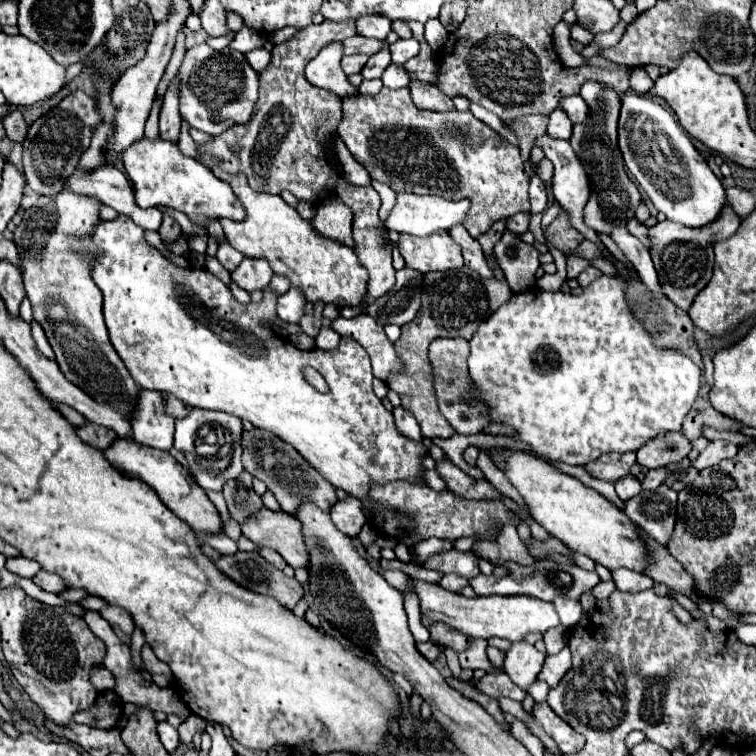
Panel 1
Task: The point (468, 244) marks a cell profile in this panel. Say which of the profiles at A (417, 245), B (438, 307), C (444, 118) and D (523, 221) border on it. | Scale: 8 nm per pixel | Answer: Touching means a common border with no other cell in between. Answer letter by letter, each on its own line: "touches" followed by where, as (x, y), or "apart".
A: touches (459, 244)
B: touches (477, 273)
C: touches (468, 232)
D: apart

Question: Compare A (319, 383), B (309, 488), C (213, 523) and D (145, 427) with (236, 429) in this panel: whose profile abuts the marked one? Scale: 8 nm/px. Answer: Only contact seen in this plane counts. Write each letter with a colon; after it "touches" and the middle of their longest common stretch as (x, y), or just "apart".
A: apart
B: touches (241, 450)
C: touches (196, 480)
D: touches (173, 433)

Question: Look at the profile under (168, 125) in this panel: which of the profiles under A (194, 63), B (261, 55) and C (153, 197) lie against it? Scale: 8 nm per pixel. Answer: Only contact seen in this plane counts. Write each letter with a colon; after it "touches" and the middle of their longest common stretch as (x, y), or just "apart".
A: touches (179, 96)
B: apart
C: touches (167, 139)

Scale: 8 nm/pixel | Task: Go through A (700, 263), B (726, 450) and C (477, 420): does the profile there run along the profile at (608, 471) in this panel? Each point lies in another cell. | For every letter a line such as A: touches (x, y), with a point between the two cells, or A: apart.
A: apart
B: apart
C: apart

